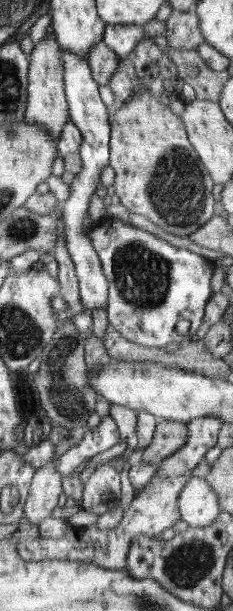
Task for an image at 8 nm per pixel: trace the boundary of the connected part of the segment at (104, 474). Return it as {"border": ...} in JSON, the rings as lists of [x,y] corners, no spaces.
{"border":[[[109,462],[97,465],[95,472],[83,484],[82,508],[97,515],[104,509],[120,506],[121,473]]]}

